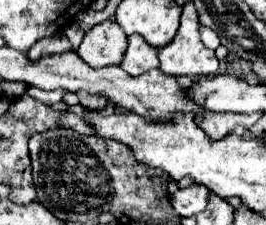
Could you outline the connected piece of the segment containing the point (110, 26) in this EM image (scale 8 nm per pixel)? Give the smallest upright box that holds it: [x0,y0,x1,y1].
[77,20,127,68]

